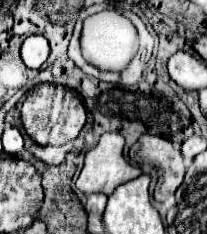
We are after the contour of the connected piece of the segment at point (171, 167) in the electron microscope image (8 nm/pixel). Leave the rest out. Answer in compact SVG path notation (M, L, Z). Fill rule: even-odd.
M143 135L137 145L129 151L129 157L137 163L149 163L157 167L159 181L155 187L155 199L163 201L173 195L183 183L185 165L181 151L171 143L171 139L161 135Z

